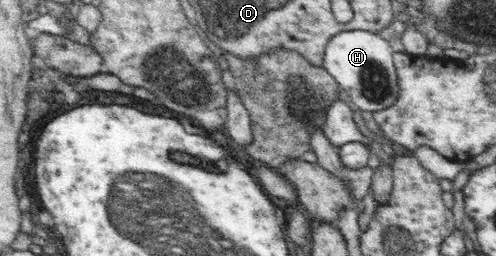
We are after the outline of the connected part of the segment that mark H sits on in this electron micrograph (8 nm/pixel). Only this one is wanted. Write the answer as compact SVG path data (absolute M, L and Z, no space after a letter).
M343 29L328 40L322 66L356 107L364 112L379 112L392 107L399 93L393 53L384 35L366 30Z

